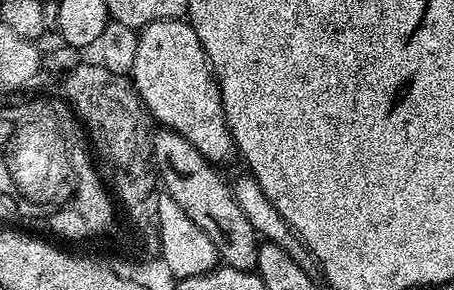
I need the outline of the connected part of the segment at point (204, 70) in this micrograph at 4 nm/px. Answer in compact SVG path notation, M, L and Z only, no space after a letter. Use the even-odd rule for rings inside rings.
M172 18L141 27L137 35L131 82L154 123L162 122L160 125L164 129L174 130L179 136L195 144L195 148L199 148L199 152L208 162L222 164L221 162L227 161L229 157L234 157L235 147L223 112L221 88L213 76L203 44L199 44L199 36L195 36L188 21Z

